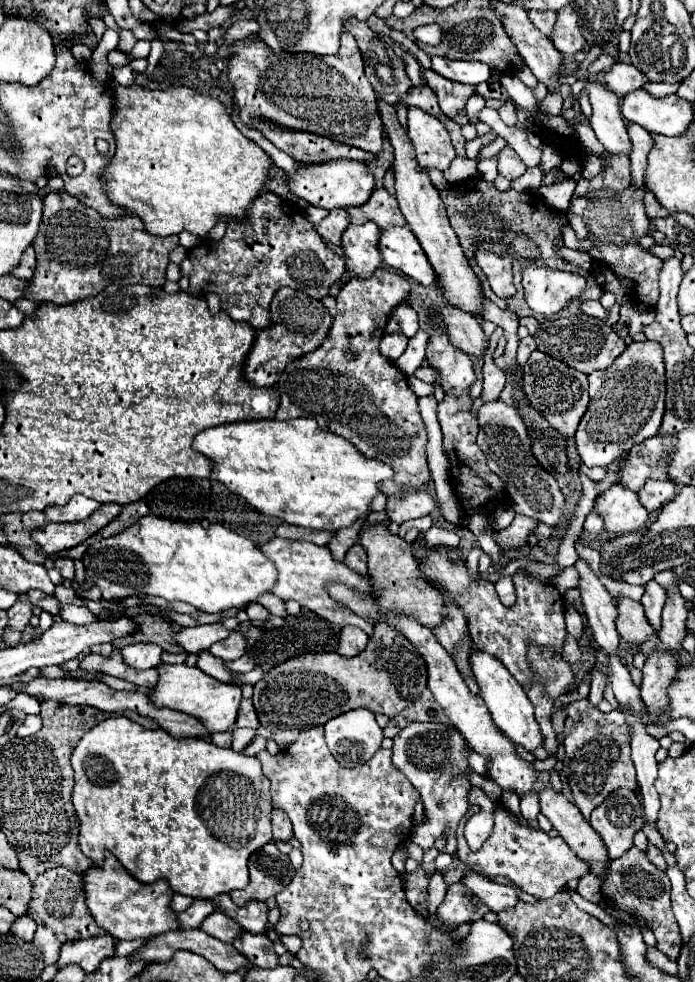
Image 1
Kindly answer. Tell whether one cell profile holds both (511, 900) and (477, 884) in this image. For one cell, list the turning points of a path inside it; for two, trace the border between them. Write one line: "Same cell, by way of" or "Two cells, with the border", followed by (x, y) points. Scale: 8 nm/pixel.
Same cell, by way of (504, 899)

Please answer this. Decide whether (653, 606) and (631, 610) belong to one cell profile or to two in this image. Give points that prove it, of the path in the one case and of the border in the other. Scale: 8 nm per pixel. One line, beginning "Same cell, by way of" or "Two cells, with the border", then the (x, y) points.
Two cells, with the border (640, 601), (644, 605), (645, 615), (647, 616), (648, 622), (655, 629), (658, 630)

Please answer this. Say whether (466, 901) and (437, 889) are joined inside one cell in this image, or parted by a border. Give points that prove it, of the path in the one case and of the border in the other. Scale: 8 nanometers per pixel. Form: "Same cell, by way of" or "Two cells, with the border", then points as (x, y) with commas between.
Two cells, with the border (435, 915), (438, 906), (442, 903), (442, 900), (444, 900), (444, 896), (447, 892), (447, 887)

